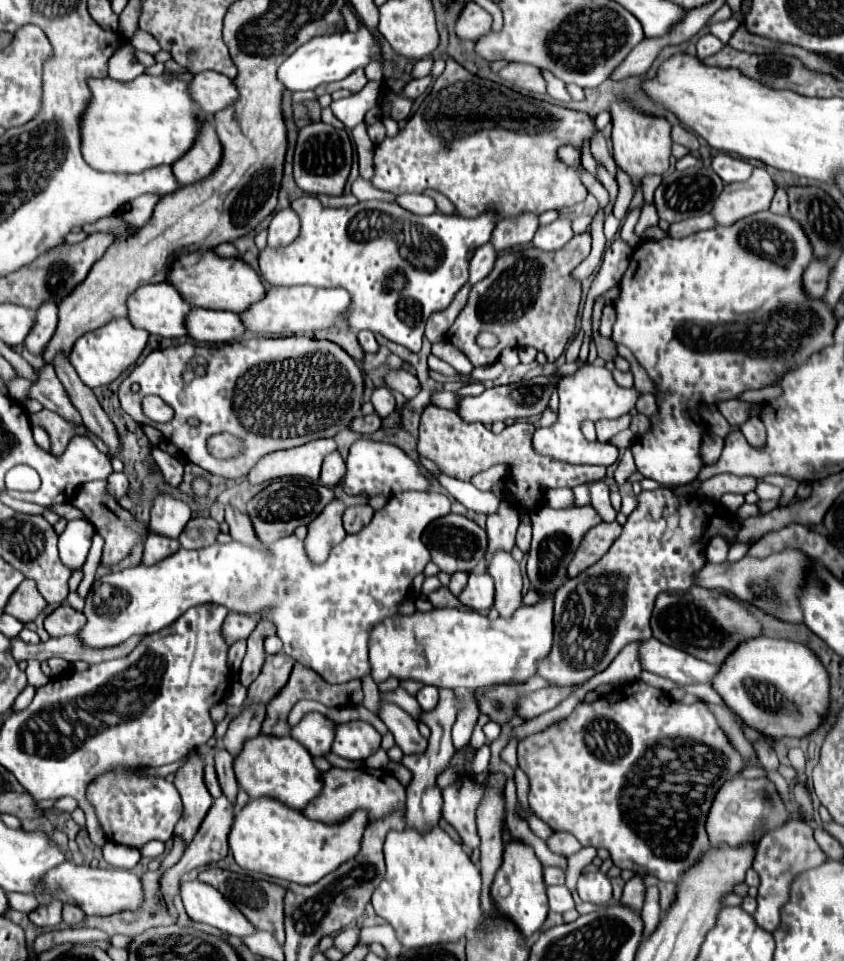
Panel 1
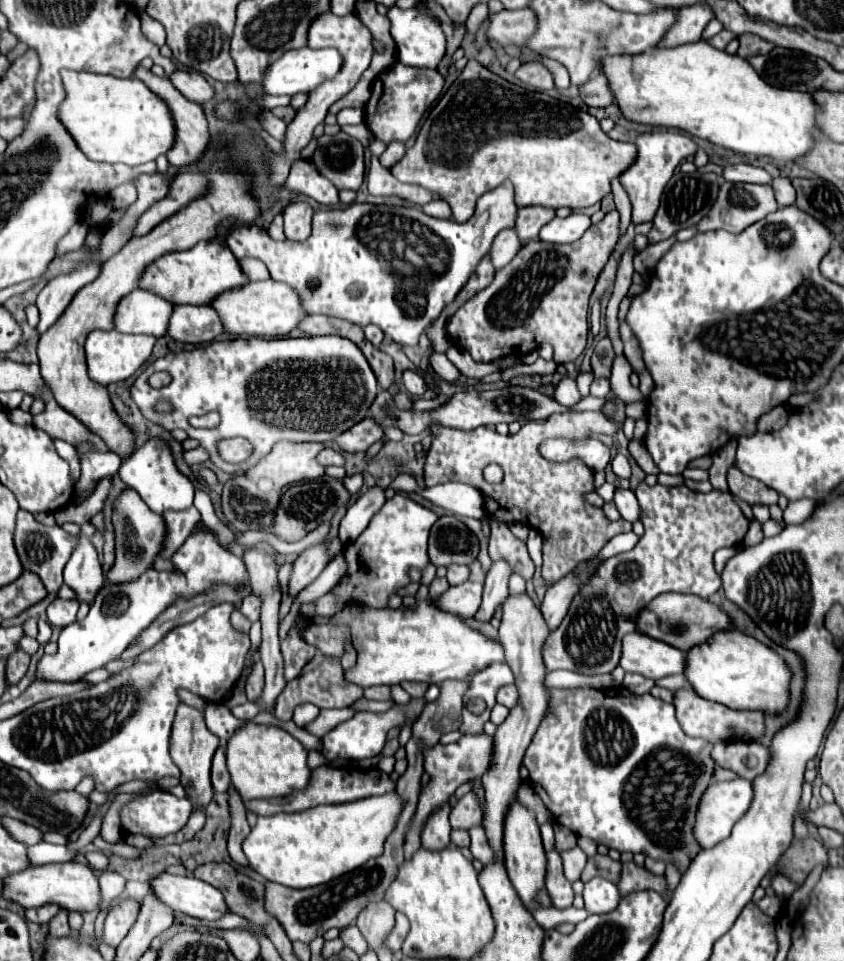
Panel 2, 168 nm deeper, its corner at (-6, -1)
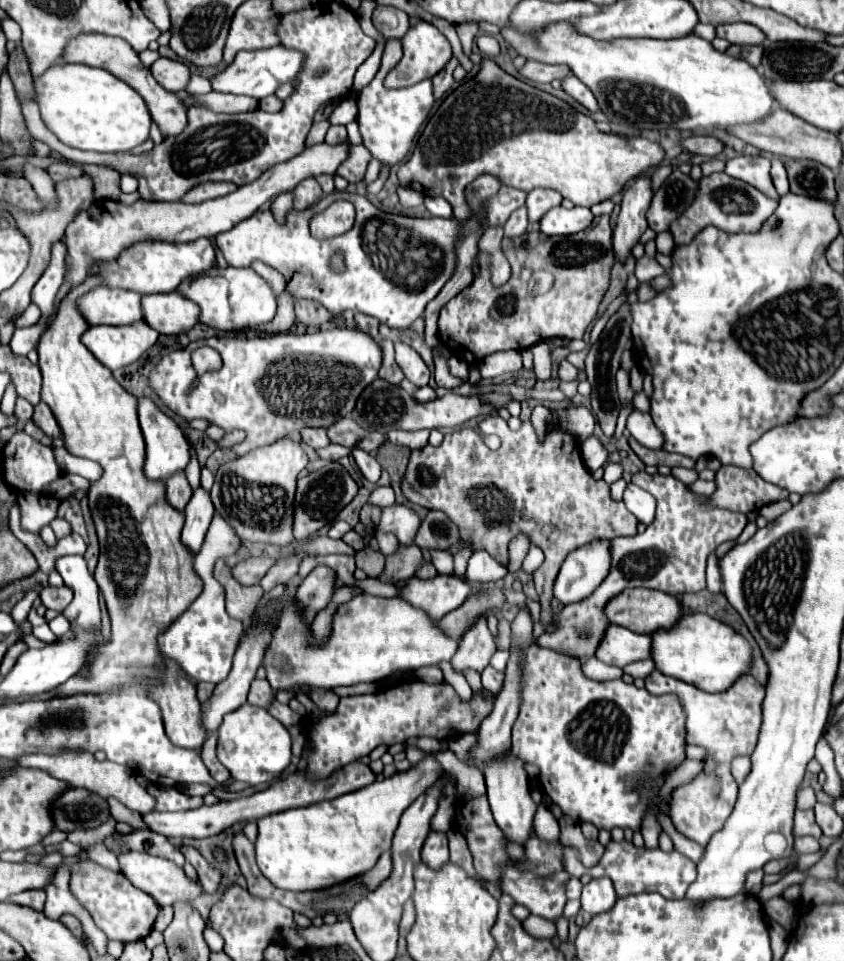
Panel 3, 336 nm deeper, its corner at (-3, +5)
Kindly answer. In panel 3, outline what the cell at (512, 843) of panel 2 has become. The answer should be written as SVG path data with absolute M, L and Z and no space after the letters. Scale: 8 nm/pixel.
M508 755L504 761L496 761L496 765L486 765L484 767L484 777L486 777L486 787L488 787L488 803L494 815L496 825L502 829L502 833L516 845L524 845L534 829L534 815L538 805L532 801L530 791L528 791L528 775L524 771L524 761L520 761L514 755Z

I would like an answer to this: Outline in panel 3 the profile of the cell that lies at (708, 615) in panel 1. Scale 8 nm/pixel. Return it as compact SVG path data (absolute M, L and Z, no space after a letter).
M642 587L626 589L624 593L614 597L606 605L606 615L608 615L610 623L622 625L634 633L648 633L648 635L652 635L660 629L672 629L672 625L676 625L688 613L690 613L690 609L686 605L682 605L674 595L668 595L664 591L654 591L654 589L642 589Z

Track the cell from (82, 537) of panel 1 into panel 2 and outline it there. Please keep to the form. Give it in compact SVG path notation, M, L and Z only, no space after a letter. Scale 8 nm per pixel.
M87 539L79 541L79 547L67 561L63 579L75 591L77 601L93 605L95 595L105 585L105 575L101 571L97 551L91 545L91 541L87 541Z

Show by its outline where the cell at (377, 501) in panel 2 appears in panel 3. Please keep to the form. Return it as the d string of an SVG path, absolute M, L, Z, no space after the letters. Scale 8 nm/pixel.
M354 449L352 457L354 457L358 469L362 471L362 475L364 475L370 483L378 483L378 479L380 479L380 465L378 465L378 461L376 461L370 453L360 451L360 449Z

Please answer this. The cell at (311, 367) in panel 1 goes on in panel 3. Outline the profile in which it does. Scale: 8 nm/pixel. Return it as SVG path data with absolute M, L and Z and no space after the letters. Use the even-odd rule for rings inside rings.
M334 327L304 335L278 333L264 337L232 335L198 339L186 349L158 359L148 381L160 401L182 419L206 419L208 423L224 427L226 433L234 429L246 431L246 439L232 445L236 457L242 457L252 449L272 445L300 429L328 429L340 417L350 415L356 407L356 397L378 377L380 363L380 347L370 335L358 329ZM204 345L214 347L222 355L224 365L218 371L200 375L200 385L188 395L188 385L196 379L190 353Z

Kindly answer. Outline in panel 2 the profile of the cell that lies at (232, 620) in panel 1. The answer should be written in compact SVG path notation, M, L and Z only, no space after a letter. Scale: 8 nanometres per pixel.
M251 593L247 599L243 599L241 603L241 613L249 619L249 621L257 621L259 619L259 609L261 609L261 597Z

